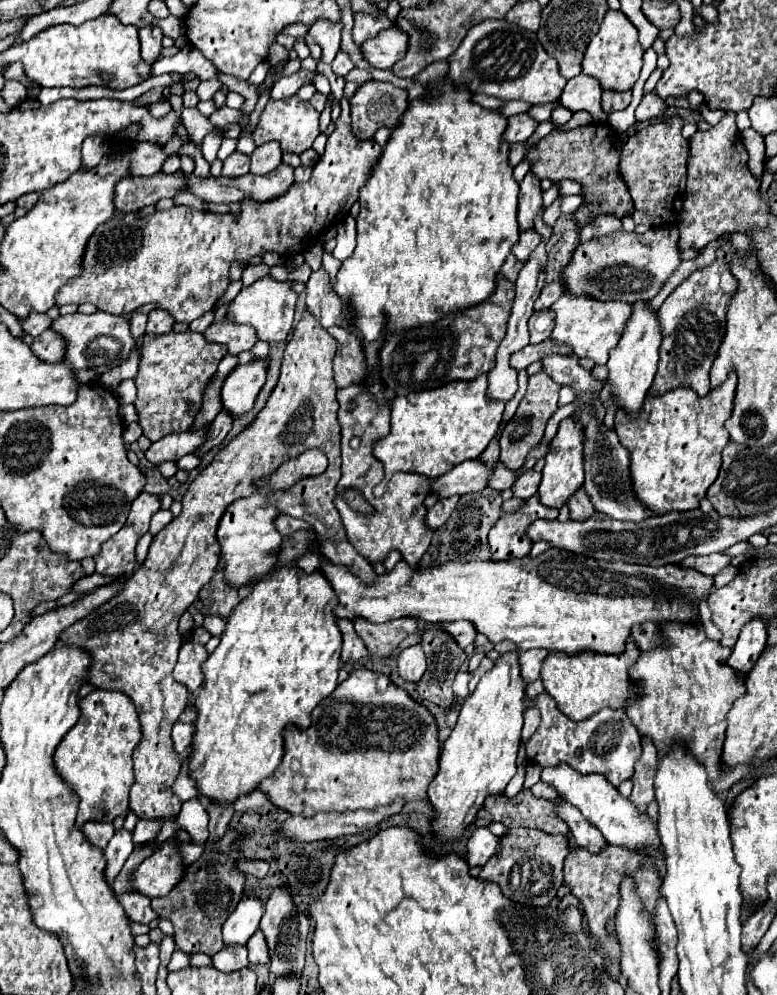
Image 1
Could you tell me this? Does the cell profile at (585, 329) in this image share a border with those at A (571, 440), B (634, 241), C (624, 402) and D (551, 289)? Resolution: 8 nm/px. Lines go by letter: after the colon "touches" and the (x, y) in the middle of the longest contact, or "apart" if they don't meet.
A: apart
B: touches (597, 299)
C: touches (621, 335)
D: touches (557, 300)

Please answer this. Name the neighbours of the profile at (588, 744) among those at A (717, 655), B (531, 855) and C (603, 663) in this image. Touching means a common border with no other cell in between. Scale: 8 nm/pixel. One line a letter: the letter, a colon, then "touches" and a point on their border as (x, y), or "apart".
A: touches (632, 722)
B: apart
C: touches (582, 719)

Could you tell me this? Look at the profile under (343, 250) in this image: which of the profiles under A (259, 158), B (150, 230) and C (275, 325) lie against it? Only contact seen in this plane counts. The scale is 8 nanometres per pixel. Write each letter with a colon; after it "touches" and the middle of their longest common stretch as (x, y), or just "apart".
A: apart
B: touches (342, 219)
C: apart

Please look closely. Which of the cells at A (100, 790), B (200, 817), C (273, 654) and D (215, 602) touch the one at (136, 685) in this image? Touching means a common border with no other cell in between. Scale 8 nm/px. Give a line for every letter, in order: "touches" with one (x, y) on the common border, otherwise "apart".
A: touches (141, 733)
B: touches (179, 811)
C: touches (316, 538)
D: touches (205, 584)

